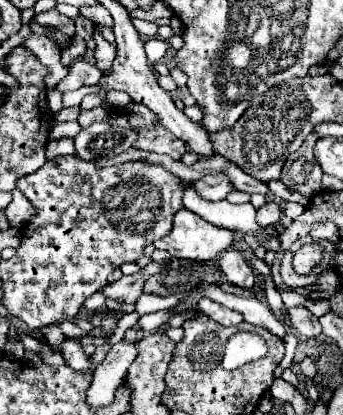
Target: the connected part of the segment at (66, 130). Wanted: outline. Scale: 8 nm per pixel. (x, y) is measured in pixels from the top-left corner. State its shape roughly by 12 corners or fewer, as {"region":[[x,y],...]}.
{"region":[[77,122],[53,124],[49,140],[73,138],[79,132]]}

